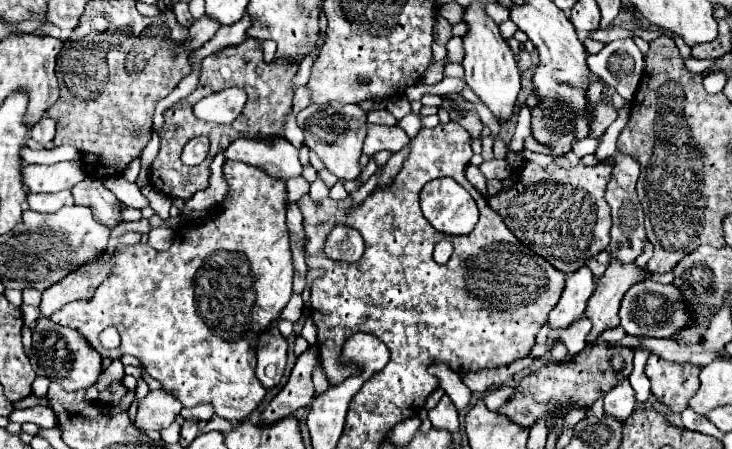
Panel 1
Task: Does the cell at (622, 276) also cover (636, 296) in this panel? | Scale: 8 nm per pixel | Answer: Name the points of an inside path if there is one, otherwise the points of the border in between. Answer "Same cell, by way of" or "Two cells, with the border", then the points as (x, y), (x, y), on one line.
Two cells, with the border (619, 327), (621, 322), (619, 315), (620, 306), (626, 292), (634, 284), (639, 284), (642, 280), (649, 277)

